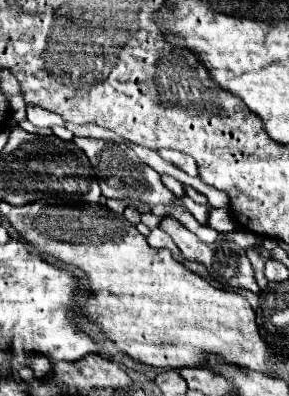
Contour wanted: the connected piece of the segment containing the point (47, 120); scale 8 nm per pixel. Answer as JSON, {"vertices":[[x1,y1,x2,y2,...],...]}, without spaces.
{"vertices":[[27,107,27,117,37,127,55,127,55,125,65,127,65,121,59,115,51,113,51,111,45,111,41,107]]}

